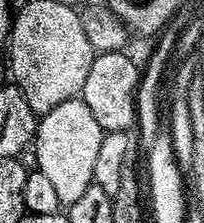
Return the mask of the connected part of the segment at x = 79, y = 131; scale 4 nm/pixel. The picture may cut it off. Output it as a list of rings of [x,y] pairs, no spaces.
[[[80,96],[63,100],[63,104],[51,108],[51,112],[40,115],[35,139],[35,166],[48,176],[62,204],[79,200],[79,196],[83,196],[83,192],[93,185],[99,144],[103,144],[103,131],[95,121],[91,108],[87,108]]]

